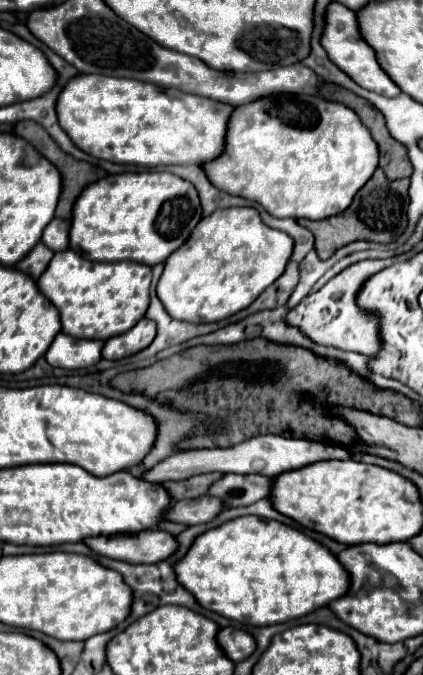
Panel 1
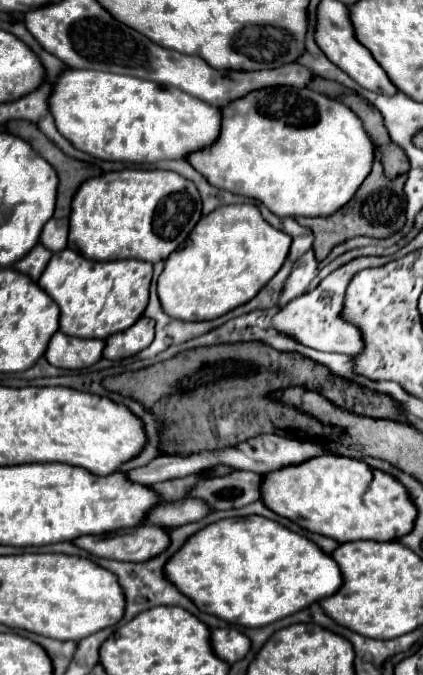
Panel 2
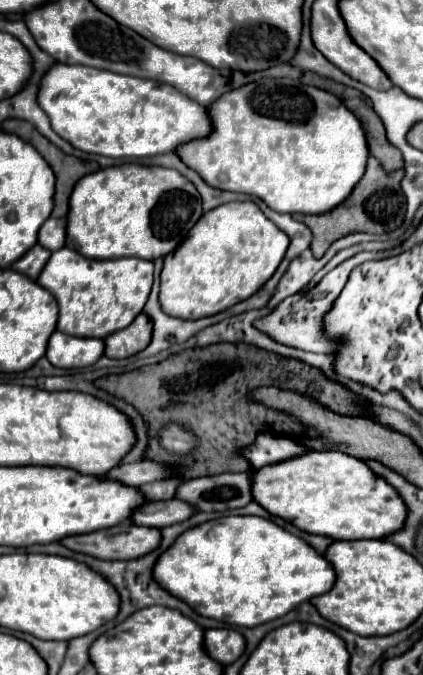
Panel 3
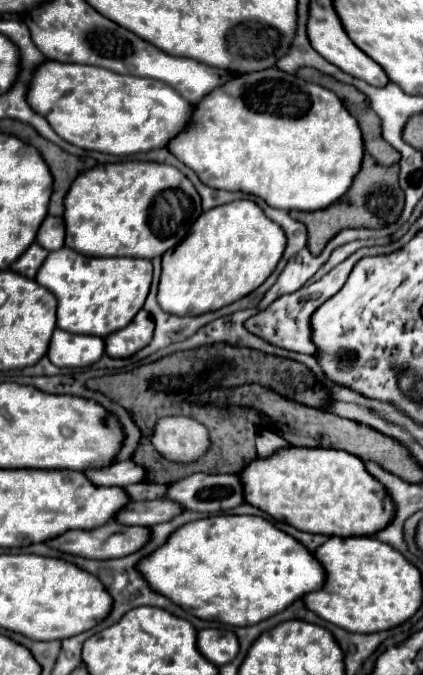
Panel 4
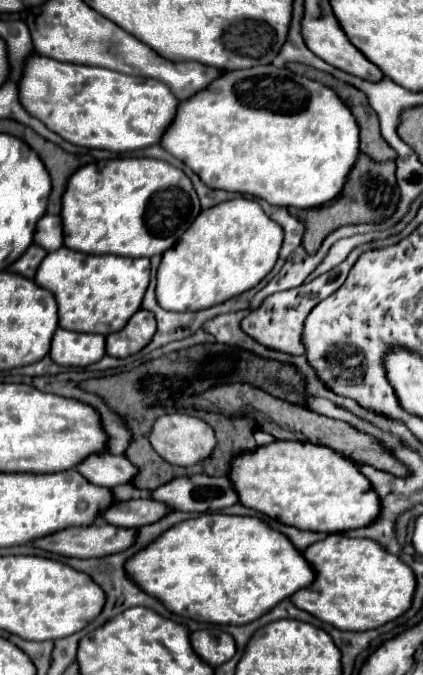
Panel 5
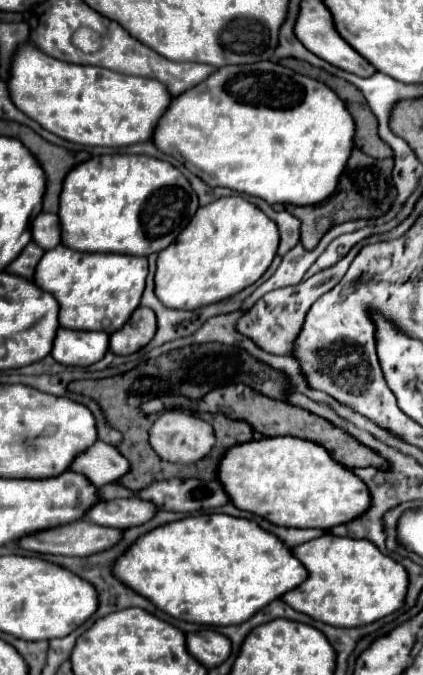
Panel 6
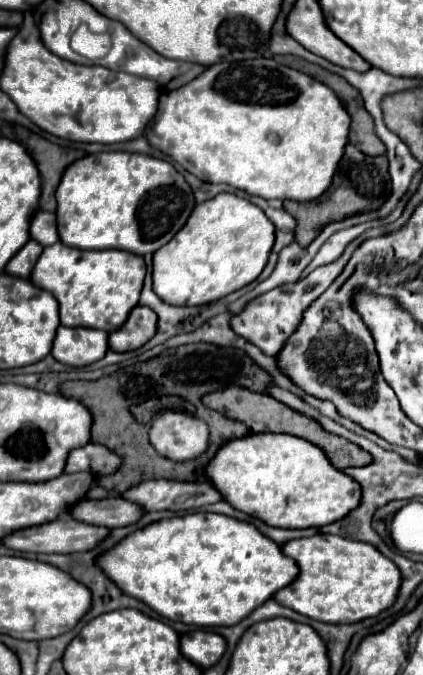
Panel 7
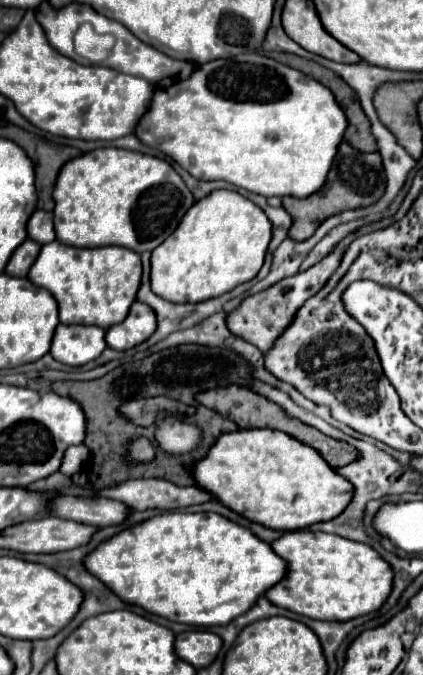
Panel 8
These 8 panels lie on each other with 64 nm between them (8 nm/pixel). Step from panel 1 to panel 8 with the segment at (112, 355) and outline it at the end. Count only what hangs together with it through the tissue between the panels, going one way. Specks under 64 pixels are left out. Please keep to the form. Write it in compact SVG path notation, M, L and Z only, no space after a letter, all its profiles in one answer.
M134 302L130 314L122 324L112 326L106 332L106 342L112 350L130 350L156 332L156 314L150 306Z

